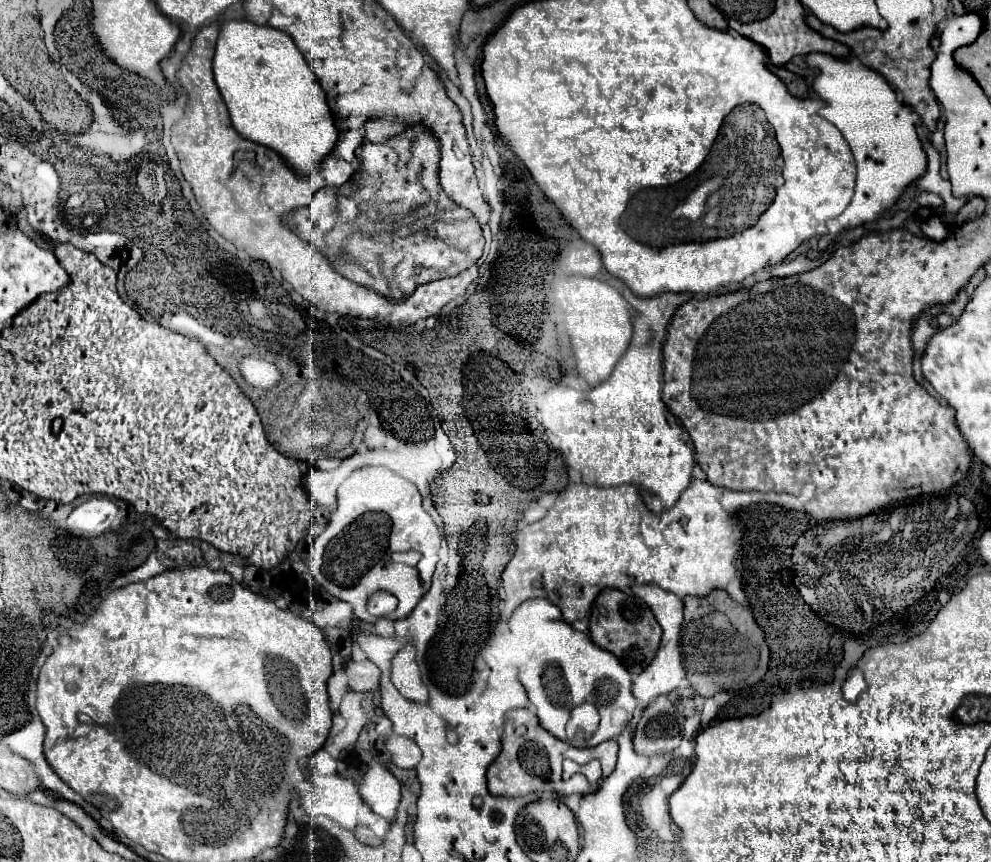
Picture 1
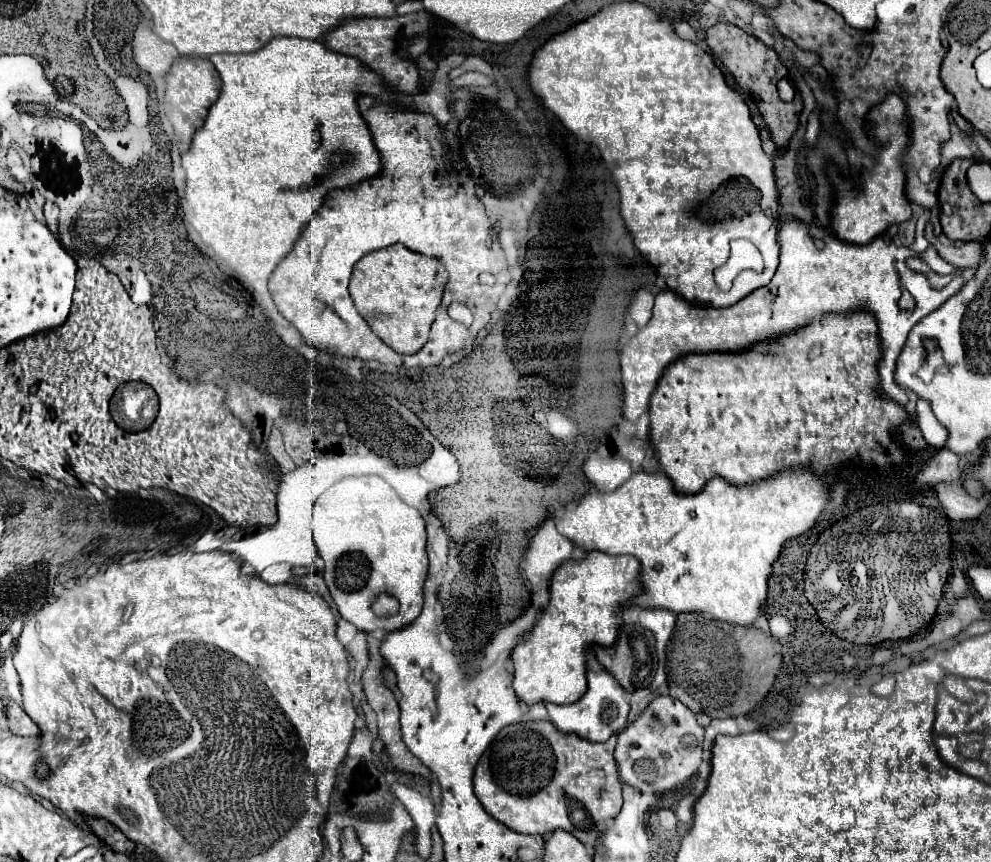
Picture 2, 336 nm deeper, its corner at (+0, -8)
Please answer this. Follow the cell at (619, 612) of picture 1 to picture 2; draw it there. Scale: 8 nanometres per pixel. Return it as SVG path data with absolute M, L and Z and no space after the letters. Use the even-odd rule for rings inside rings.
M622 625L618 639L614 645L610 647L602 647L602 645L592 645L592 651L596 655L596 659L600 661L600 665L612 673L618 683L628 691L634 693L638 689L644 689L652 683L654 675L656 675L656 667L658 667L658 657L656 657L656 639L654 633L646 627L636 627L636 625Z

